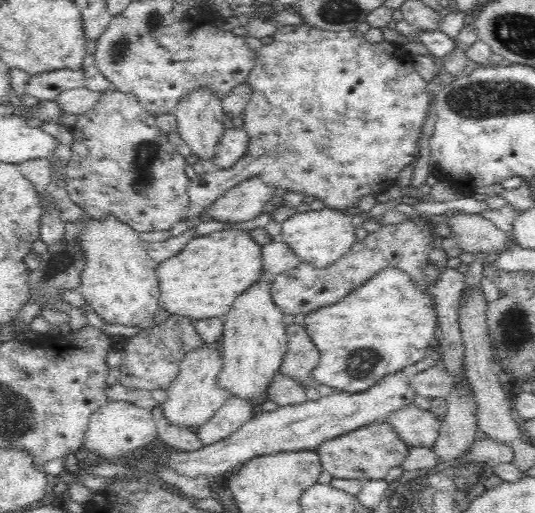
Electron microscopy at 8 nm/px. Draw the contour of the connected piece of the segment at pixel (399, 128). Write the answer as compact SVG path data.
M307 25L281 26L272 36L273 41L269 45L263 45L257 49L257 64L250 71L246 83L251 86L250 98L243 113L244 129L247 132L249 143L247 151L235 165L228 168L206 168L198 176L190 180L187 193L189 194L189 207L187 215L183 219L193 219L199 217L216 199L219 199L227 189L235 187L243 179L251 179L258 175L263 183L274 185L279 189L288 189L291 193L303 193L303 195L313 195L320 199L326 207L339 208L342 213L347 213L348 207L357 208L359 201L367 195L374 195L381 184L387 185L395 183L399 172L405 169L406 165L412 164L419 159L417 149L419 138L422 135L422 127L425 124L431 107L431 93L425 92L427 81L414 68L414 59L400 45L384 40L382 43L369 43L365 40L364 34L359 30L329 31L319 30Z

